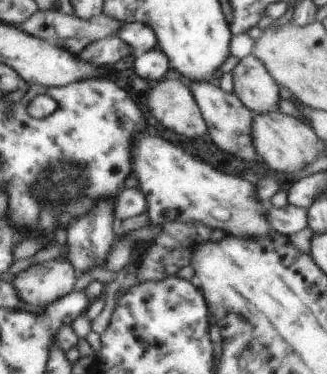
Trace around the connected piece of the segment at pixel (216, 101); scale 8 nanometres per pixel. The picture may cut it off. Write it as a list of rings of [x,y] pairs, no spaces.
[[[194,81],[190,85],[202,107],[202,115],[208,121],[212,141],[222,151],[240,157],[245,163],[256,163],[258,153],[252,141],[252,119],[255,114],[243,105],[234,92],[224,92],[217,84],[208,83],[208,81]]]

